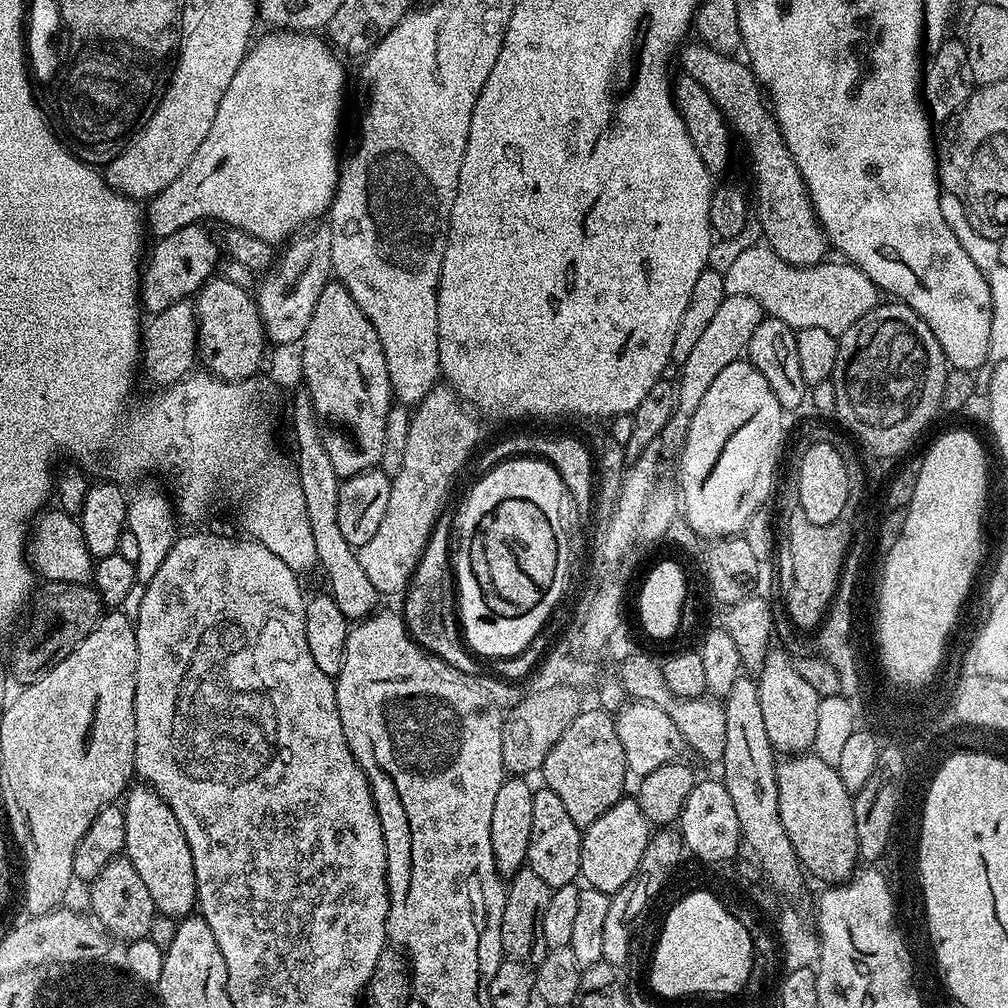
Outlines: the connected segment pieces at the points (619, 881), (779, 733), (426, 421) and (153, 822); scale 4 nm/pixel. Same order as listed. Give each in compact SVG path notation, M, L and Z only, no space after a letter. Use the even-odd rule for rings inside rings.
M625 798L618 801L606 814L594 818L589 828L583 829L580 838L579 879L594 890L609 894L622 890L630 878L640 869L642 854L646 854L650 825L646 814L642 814L639 799Z
M769 651L764 664L755 677L756 689L758 690L758 702L762 706L762 719L764 721L766 734L775 751L785 755L799 755L809 751L813 744L815 728L818 727L818 706L821 696L818 691L810 686L806 679L796 669L797 661L791 659L784 652Z
M444 382L437 383L436 387L428 391L426 398L415 405L410 435L406 441L406 455L402 458L402 470L391 477L392 489L390 502L386 502L386 514L378 526L378 534L374 534L374 538L370 538L370 542L358 550L362 568L380 594L400 594L407 589L426 542L445 511L444 503L448 500L452 479L473 455L472 447L480 436L475 418L465 401Z
M143 782L127 789L122 800L122 807L126 818L123 855L132 863L134 870L138 870L138 878L142 878L146 890L150 890L150 898L154 898L157 913L177 918L193 915L194 909L197 907L194 858L190 854L186 834L182 834L182 826L178 826L178 818L174 818L174 810L170 810L170 806L166 806L164 799Z

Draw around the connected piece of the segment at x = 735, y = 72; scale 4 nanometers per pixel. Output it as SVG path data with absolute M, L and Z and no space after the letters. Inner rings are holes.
M693 42L693 44L685 43L683 47L679 49L678 52L678 64L680 60L680 64L685 73L687 75L693 76L699 84L706 90L706 94L710 94L710 98L716 103L718 106L718 110L721 114L724 115L725 121L731 129L733 133L736 132L738 135L744 139L744 148L748 151L748 160L752 163L752 176L756 179L756 204L754 200L754 208L760 211L760 228L764 231L764 236L766 239L767 247L770 247L774 250L774 254L778 254L778 258L782 258L788 264L793 264L794 266L798 266L799 268L811 268L814 264L819 264L821 261L825 259L824 256L827 252L830 252L830 245L828 242L827 236L824 234L824 228L820 225L820 219L816 216L816 211L814 210L814 206L812 205L812 199L808 196L808 187L804 184L804 179L802 178L802 174L798 170L798 166L792 161L792 155L788 153L788 148L784 145L784 139L780 134L780 128L776 125L776 120L772 117L769 105L765 103L766 96L765 93L762 91L760 84L756 80L756 75L752 73L751 67L743 59L740 60L732 60L736 59L733 58L731 55L719 52L718 50L714 50L710 46L706 46L705 44L701 44L699 42Z

